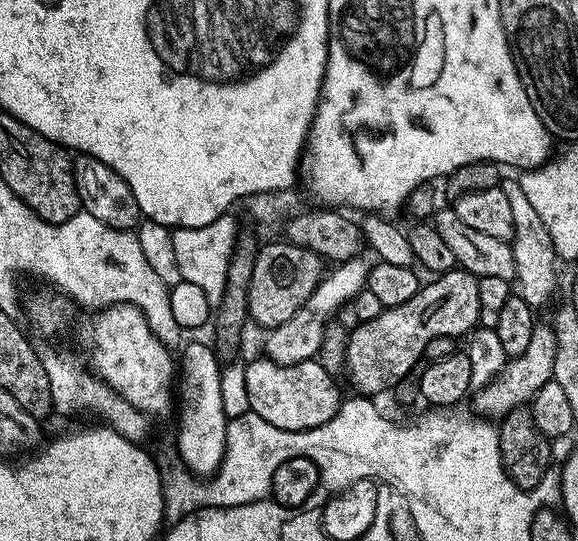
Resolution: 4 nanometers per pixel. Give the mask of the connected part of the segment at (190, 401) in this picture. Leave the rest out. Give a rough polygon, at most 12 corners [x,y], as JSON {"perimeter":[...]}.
{"perimeter":[[217,352],[178,355],[176,451],[196,477],[226,453]]}

